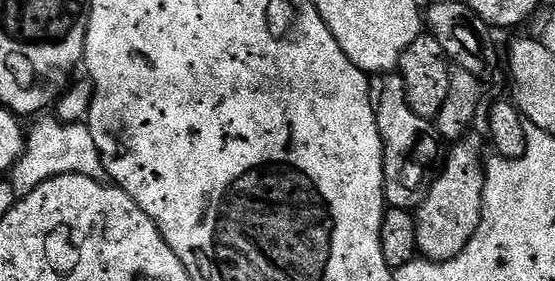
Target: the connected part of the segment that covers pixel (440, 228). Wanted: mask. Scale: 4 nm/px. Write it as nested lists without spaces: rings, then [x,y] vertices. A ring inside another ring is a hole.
[[[474,136],[459,139],[450,147],[451,155],[435,183],[426,187],[423,200],[414,211],[417,224],[419,254],[433,262],[447,262],[456,258],[473,240],[481,224],[483,189],[485,188],[485,157],[479,152],[479,142]]]

